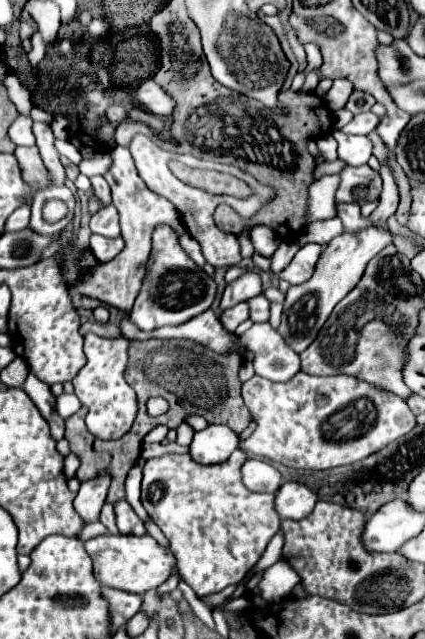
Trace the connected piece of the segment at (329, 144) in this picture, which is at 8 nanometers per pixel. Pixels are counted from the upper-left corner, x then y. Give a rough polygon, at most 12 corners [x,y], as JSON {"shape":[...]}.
{"shape":[[332,135],[318,137],[324,161],[334,161],[336,141]]}

